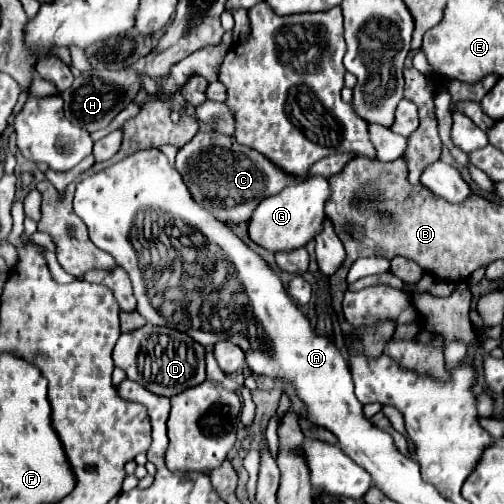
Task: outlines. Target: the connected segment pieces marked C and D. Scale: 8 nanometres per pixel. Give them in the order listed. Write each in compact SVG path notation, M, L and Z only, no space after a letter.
M200 130L188 144L178 150L176 170L182 174L184 184L192 192L192 198L202 208L208 208L208 212L212 212L212 216L218 220L224 220L224 224L240 224L252 218L252 212L264 198L284 190L286 186L300 184L312 176L332 176L340 172L350 158L354 158L354 154L326 156L324 160L312 164L312 168L300 176L300 180L296 180L296 176L284 176L276 164L268 164L260 152L236 144L232 136L216 130Z
M152 324L120 336L114 348L114 364L122 368L130 380L136 380L150 392L168 398L206 380L204 346L196 344L196 340L184 332Z

